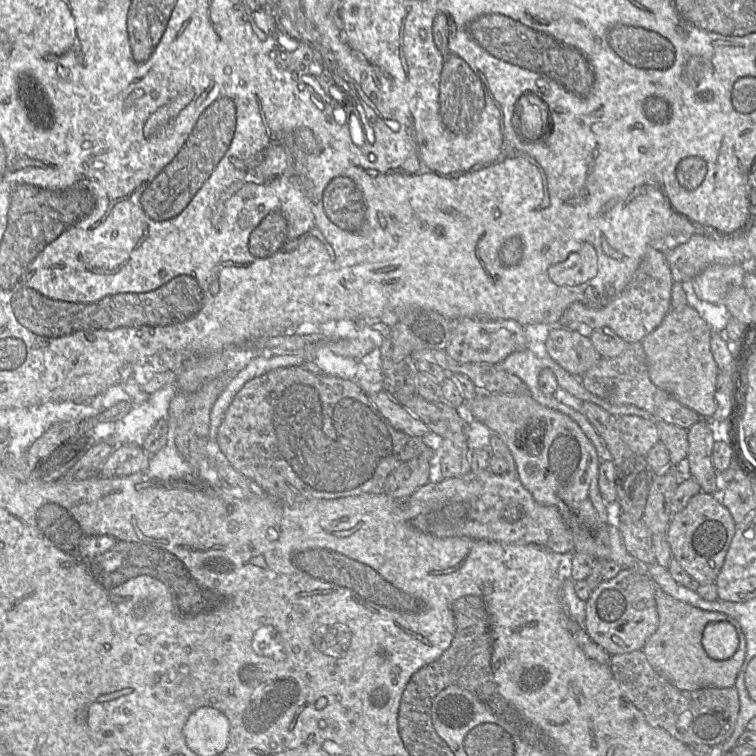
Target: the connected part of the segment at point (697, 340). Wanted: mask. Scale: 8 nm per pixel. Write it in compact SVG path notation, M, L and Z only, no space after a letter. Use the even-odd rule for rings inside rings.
M686 305L681 310L670 309L661 324L641 341L651 381L682 405L695 411L700 418L710 418L716 411L715 390L718 366L711 351L711 335L712 329L707 322L694 308Z

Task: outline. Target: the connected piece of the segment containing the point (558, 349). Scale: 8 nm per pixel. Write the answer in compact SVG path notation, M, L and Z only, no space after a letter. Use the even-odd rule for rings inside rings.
M561 326L550 331L546 349L550 358L579 378L602 358L589 337Z

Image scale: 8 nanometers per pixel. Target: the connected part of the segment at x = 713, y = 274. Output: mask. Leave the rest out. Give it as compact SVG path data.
M713 264L692 279L699 299L713 304L723 303L733 287L743 286L744 276L750 267L738 264Z

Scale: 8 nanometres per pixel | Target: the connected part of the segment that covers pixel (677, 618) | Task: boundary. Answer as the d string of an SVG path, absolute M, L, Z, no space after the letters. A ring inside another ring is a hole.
M656 583L654 589L658 626L642 648L652 668L680 690L733 687L746 656L746 637L739 622L722 612L702 610L679 601L665 593ZM715 623L727 623L737 631L739 646L729 659L714 660L707 655L702 646L705 627Z

